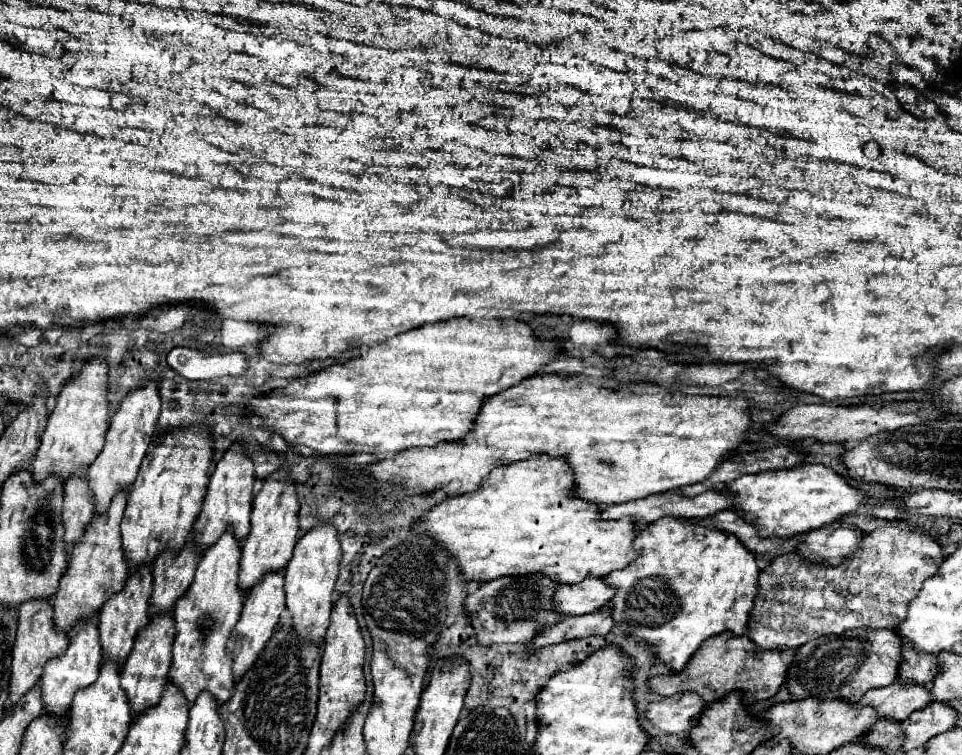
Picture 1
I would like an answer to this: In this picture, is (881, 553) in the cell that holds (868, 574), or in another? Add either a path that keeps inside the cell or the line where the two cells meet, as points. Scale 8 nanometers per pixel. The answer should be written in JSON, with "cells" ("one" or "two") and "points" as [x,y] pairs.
{"cells":"one","points":[[873,570]]}

